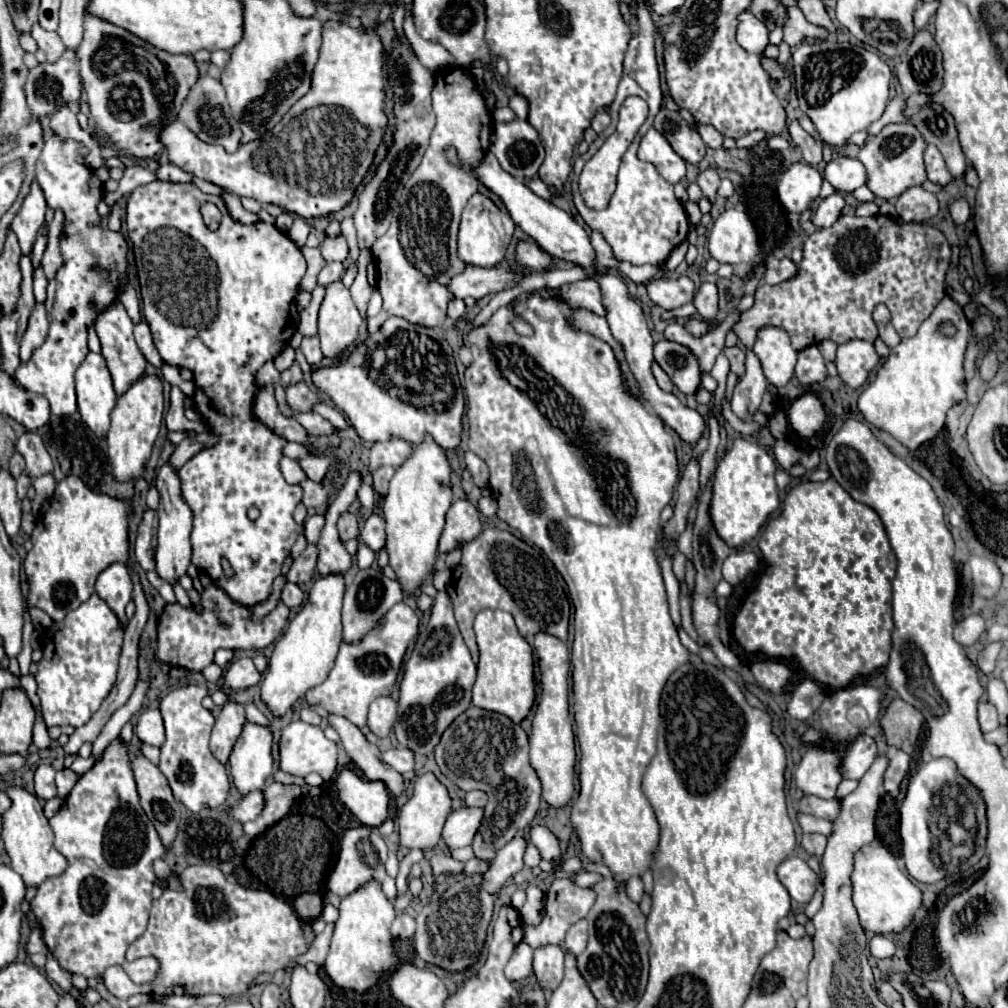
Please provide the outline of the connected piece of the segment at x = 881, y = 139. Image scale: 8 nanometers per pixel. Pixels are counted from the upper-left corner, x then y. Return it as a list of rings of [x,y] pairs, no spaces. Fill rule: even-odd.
[[[900,122],[900,124],[888,124],[886,128],[882,128],[878,136],[868,138],[856,158],[868,170],[870,190],[878,198],[894,200],[904,190],[912,186],[920,186],[926,180],[926,170],[924,170],[924,160],[922,160],[924,150],[926,150],[926,140],[920,134],[920,130],[910,122]]]

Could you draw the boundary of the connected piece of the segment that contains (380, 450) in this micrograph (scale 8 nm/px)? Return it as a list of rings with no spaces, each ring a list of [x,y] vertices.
[[[392,438],[388,442],[374,442],[370,448],[370,468],[382,464],[390,464],[396,468],[408,454],[412,454],[412,446],[406,440]]]

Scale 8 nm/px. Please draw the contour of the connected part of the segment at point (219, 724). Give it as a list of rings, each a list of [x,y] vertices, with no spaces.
[[[236,702],[224,704],[220,716],[216,718],[212,736],[210,736],[210,750],[222,764],[228,764],[230,752],[242,732],[244,722],[246,722],[246,716],[244,716],[244,708],[240,704],[236,704]]]

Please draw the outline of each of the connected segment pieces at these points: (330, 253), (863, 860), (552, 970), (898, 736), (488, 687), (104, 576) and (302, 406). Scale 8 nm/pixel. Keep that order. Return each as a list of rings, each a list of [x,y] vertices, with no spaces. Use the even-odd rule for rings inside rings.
[[[344,234],[326,236],[320,250],[326,262],[344,262],[348,258],[348,246],[346,246]]]
[[[868,844],[854,852],[852,890],[860,924],[866,932],[872,934],[900,932],[910,924],[914,912],[922,904],[922,892],[910,882],[903,858],[900,855],[890,854],[884,846]]]
[[[556,944],[534,948],[534,974],[544,990],[554,990],[564,976],[564,952]]]
[[[896,698],[888,704],[880,726],[884,730],[888,746],[902,748],[906,754],[912,754],[922,722],[924,716],[914,706],[906,704],[902,698]]]
[[[480,610],[474,620],[474,634],[480,652],[478,676],[472,686],[472,704],[508,716],[520,724],[534,704],[534,660],[532,646],[518,634],[512,614],[504,610]]]
[[[124,564],[108,566],[96,580],[96,594],[118,614],[120,624],[126,626],[124,608],[132,600],[132,580]]]
[[[298,382],[298,384],[290,386],[286,390],[286,396],[288,396],[288,404],[294,410],[300,410],[300,412],[308,412],[312,408],[312,404],[320,402],[318,396],[304,382]]]

